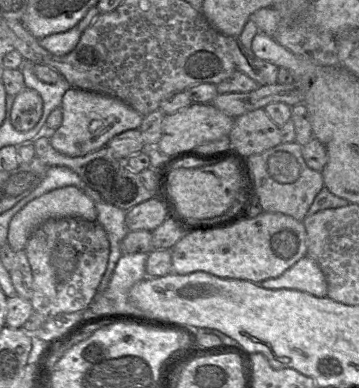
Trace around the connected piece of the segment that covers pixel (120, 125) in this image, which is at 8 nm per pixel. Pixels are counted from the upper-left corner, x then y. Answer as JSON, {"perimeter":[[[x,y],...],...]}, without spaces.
{"perimeter":[[[71,86],[62,98],[62,123],[49,138],[52,147],[61,154],[79,157],[97,151],[116,135],[138,129],[143,116],[121,100],[101,93]]]}

